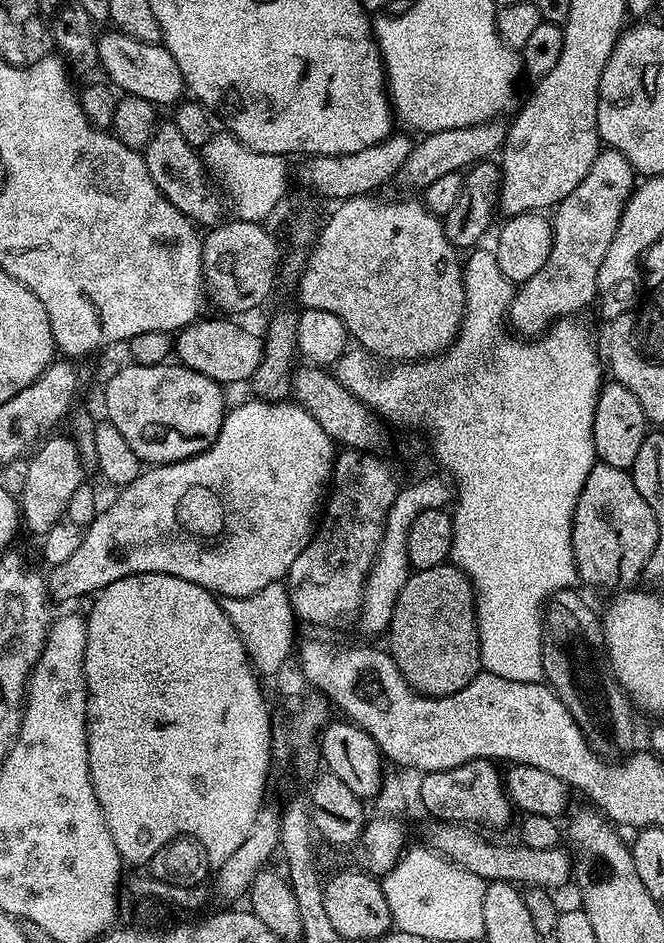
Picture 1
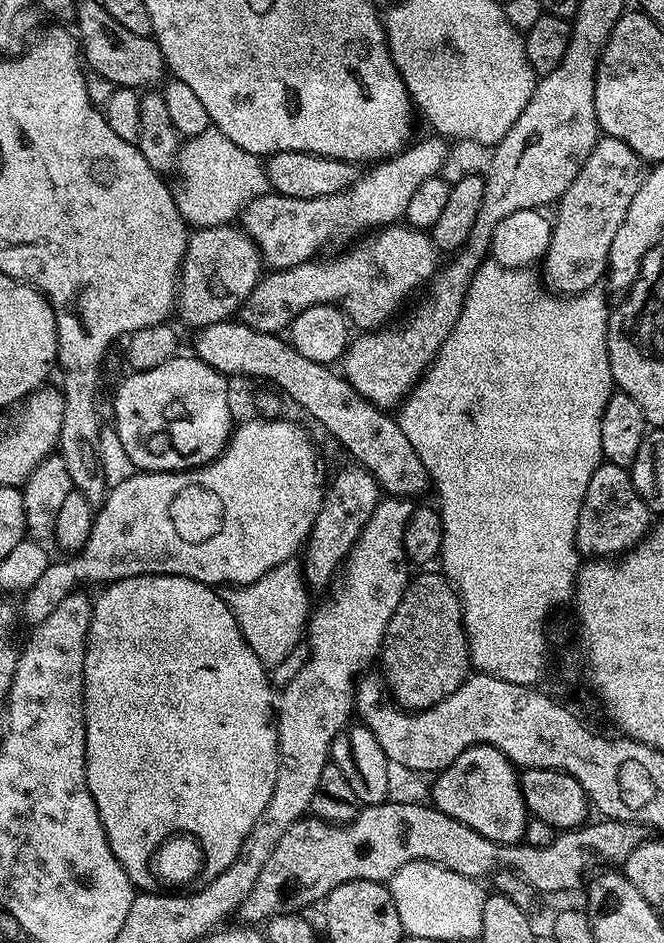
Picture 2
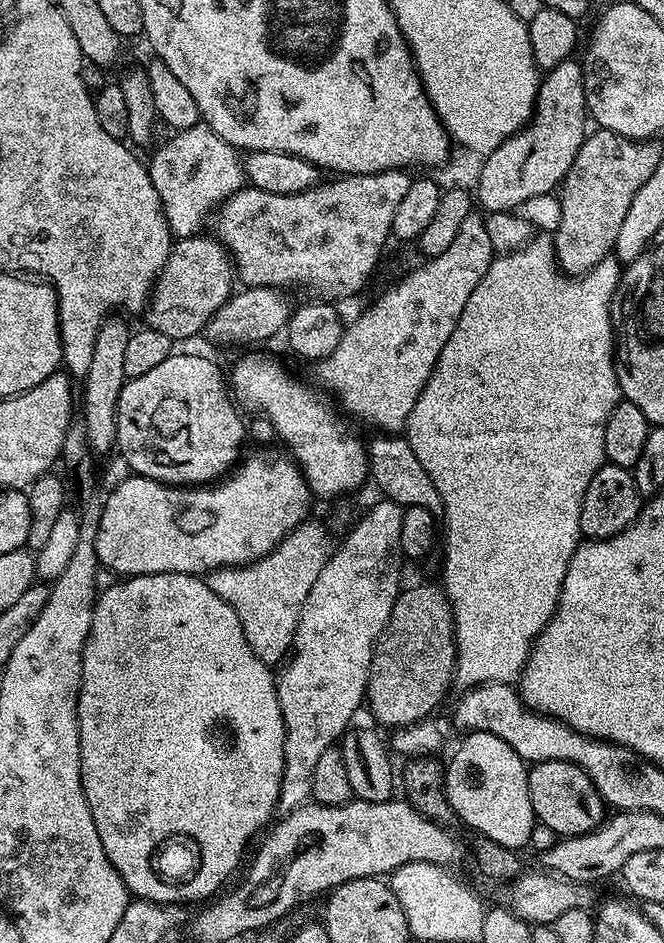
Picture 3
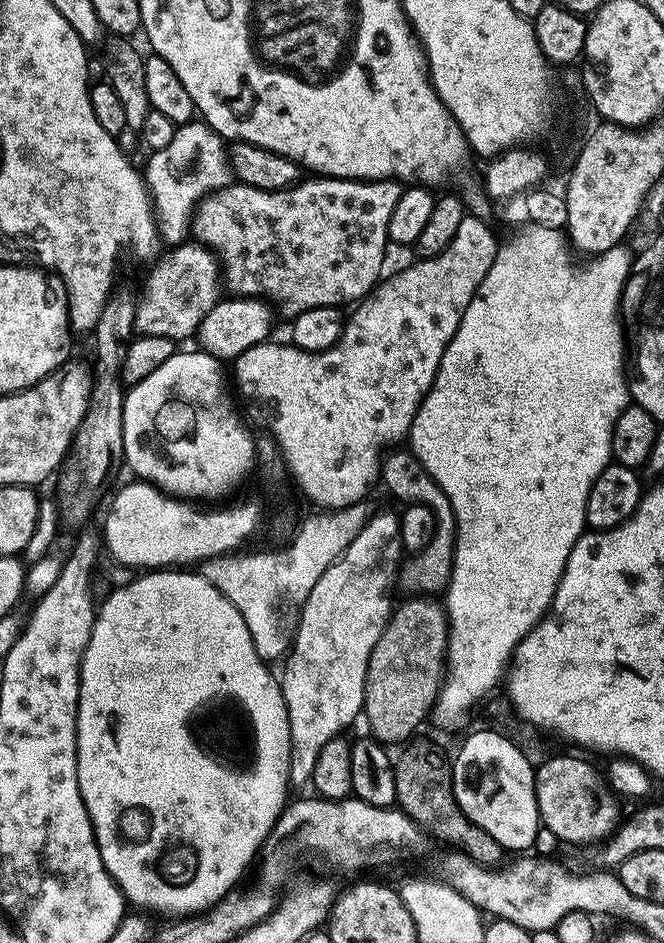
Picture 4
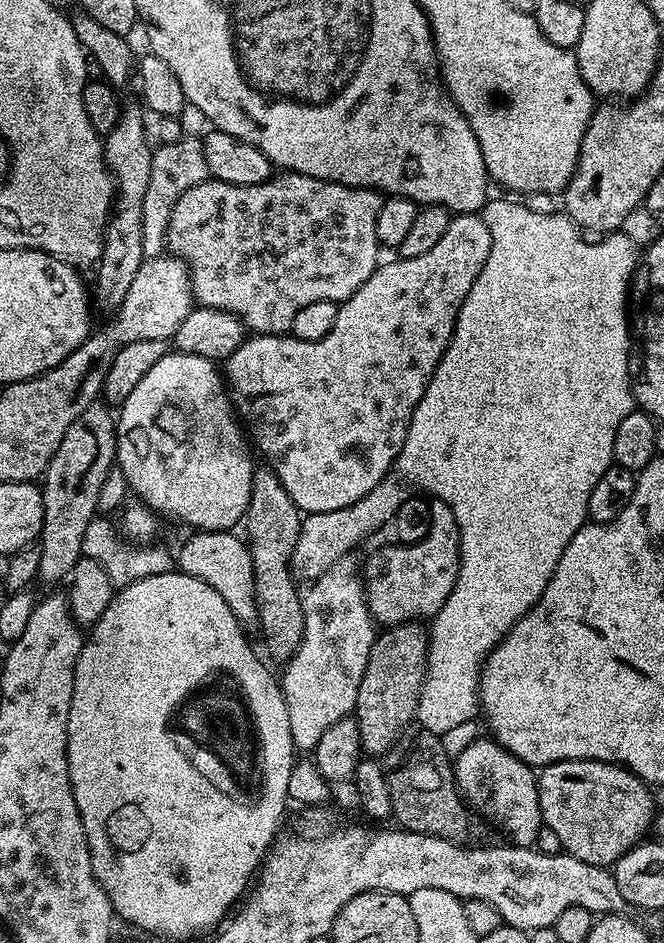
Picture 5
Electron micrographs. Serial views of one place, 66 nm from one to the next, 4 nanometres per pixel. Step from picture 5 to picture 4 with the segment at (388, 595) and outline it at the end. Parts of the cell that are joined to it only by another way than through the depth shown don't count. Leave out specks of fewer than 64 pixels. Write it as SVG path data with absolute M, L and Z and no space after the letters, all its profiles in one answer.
M411 451L395 452L385 455L382 461L382 472L386 480L388 476L389 490L398 499L404 500L405 505L421 504L431 508L436 519L434 538L430 538L430 542L423 550L407 557L404 569L398 572L398 580L404 583L408 594L443 593L452 578L452 563L456 557L456 519L450 506L450 498L446 498L446 494L442 494L442 490L424 473L424 468L416 461Z

